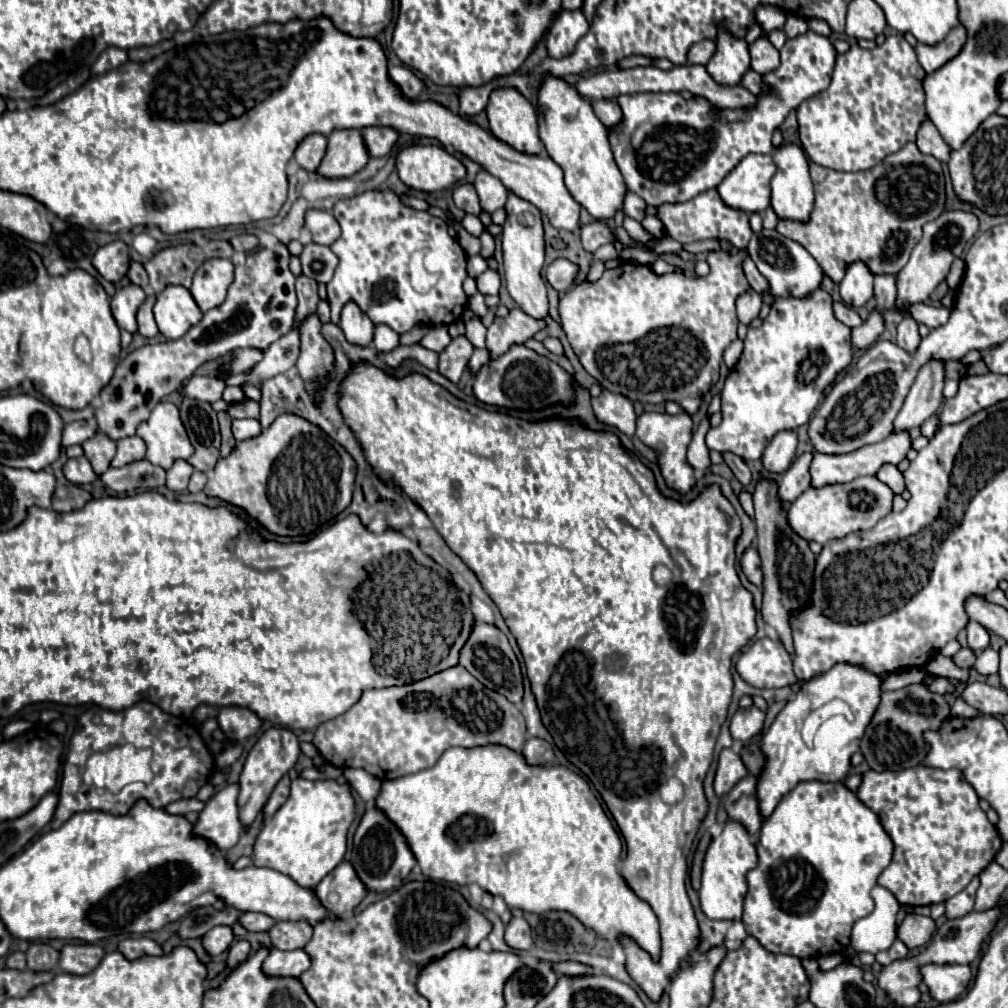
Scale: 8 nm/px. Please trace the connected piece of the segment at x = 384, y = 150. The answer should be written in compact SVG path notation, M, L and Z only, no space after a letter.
M363 128L361 136L371 158L387 156L397 140L397 132L393 128Z

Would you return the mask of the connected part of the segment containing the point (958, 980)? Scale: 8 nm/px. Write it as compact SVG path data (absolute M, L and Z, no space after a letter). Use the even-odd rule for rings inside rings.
M927 964L921 968L923 982L937 1002L953 1002L963 996L971 982L971 968L961 964Z

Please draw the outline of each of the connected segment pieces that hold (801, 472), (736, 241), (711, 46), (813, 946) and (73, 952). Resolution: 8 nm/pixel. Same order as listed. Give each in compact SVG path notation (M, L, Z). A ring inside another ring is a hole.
M811 454L799 456L791 468L783 474L777 490L777 498L785 502L793 502L797 496L801 496L809 488L809 464L811 464Z
M707 190L689 202L681 204L663 204L659 208L659 218L665 224L665 232L675 238L681 244L697 242L697 240L727 240L735 248L745 248L747 240L751 238L751 228L749 228L749 218L745 212L727 208L723 200L719 198L717 190Z
M703 40L699 44L693 44L689 50L689 62L687 64L707 64L709 58L715 54L717 44L713 40Z
M799 782L777 804L773 814L761 828L757 844L757 868L747 874L749 892L743 906L743 924L747 934L755 936L763 948L777 954L799 958L819 958L841 954L849 946L851 926L867 916L873 908L871 888L877 884L879 872L887 868L893 856L893 844L879 818L841 782Z
M65 944L59 966L69 974L89 974L103 958L103 948L97 944Z

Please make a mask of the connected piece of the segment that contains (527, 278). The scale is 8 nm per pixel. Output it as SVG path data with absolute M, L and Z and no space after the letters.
M509 192L505 204L507 220L503 224L503 266L505 266L505 280L511 298L533 318L545 318L549 314L547 290L541 278L541 268L545 262L545 242L543 242L543 224L541 212L531 202L515 196Z

